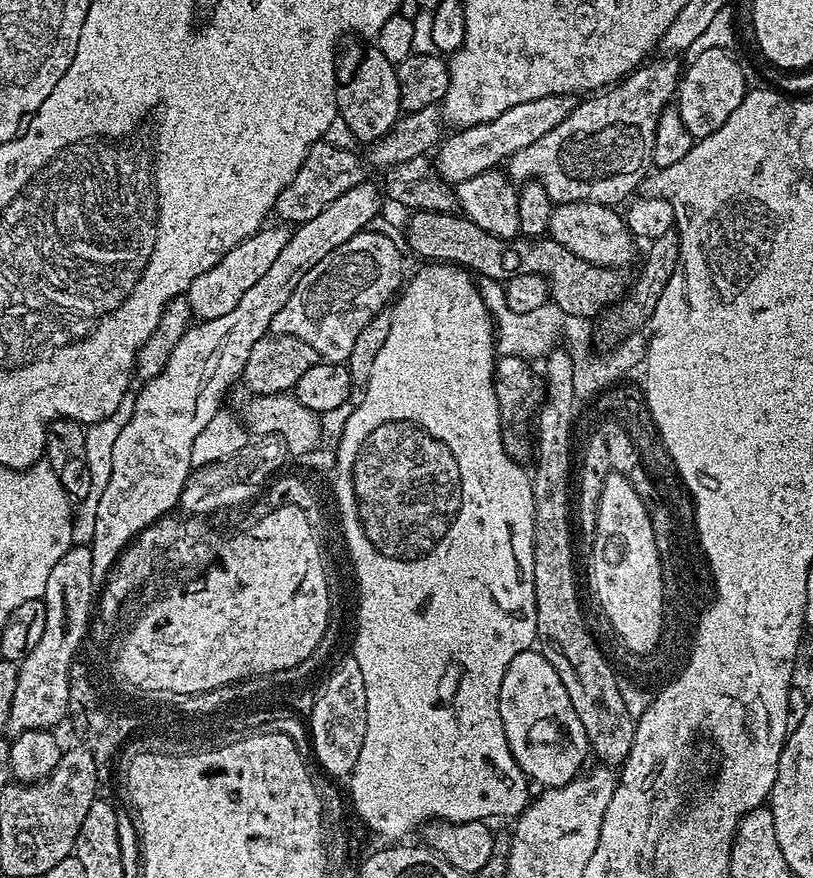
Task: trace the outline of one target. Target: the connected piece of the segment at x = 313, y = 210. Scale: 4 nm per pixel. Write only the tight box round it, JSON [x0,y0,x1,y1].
[274,142,365,226]

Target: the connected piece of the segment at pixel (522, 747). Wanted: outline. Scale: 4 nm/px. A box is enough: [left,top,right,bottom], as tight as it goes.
[498,651,590,788]

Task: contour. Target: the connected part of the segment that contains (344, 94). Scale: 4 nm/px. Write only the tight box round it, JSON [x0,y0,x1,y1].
[336,42,402,146]

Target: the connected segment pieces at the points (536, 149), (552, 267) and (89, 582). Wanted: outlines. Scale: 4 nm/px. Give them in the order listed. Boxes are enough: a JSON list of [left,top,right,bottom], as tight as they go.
[[506,59,682,206],[408,211,625,320],[7,544,96,734]]

